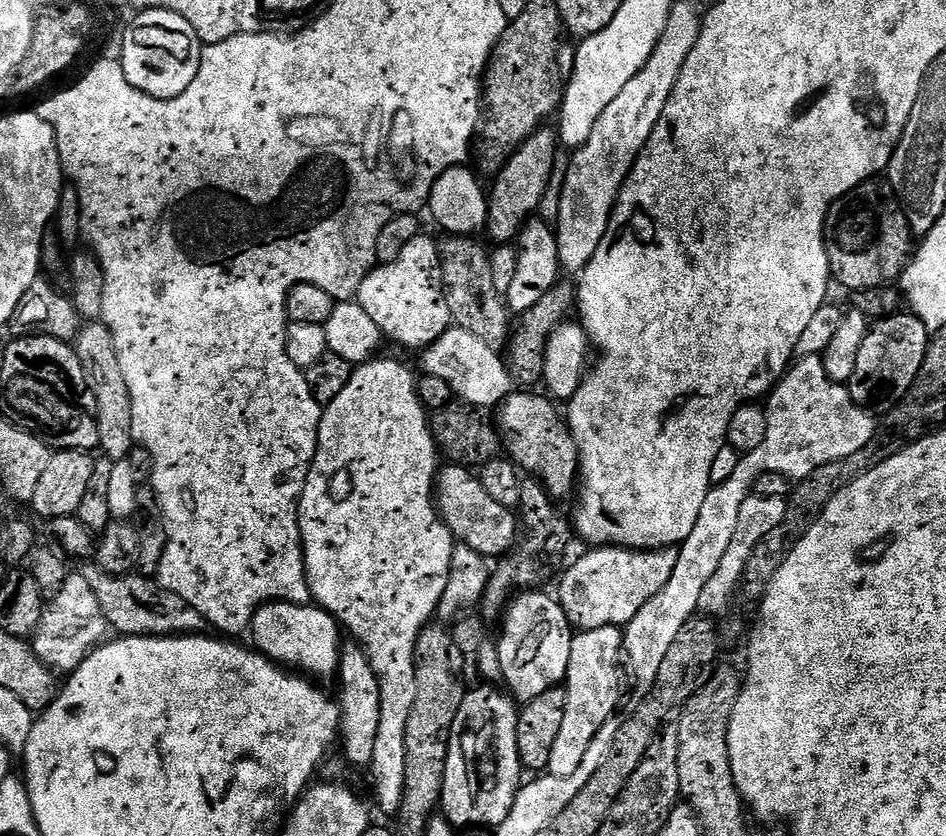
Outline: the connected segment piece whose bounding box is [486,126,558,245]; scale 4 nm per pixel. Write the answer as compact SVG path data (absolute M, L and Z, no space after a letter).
M541 126L532 133L522 146L504 163L501 172L497 172L490 184L488 197L488 223L486 233L497 245L512 244L524 229L525 224L537 215L540 203L548 192L548 183L556 172L556 148L558 136L548 126Z

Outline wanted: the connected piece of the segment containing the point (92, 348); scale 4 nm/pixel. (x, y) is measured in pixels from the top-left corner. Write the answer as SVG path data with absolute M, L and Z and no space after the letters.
M88 322L76 335L74 347L78 354L78 362L82 362L87 391L96 399L94 415L100 439L99 451L109 456L113 462L127 460L134 447L132 403L130 390L126 390L126 378L122 378L122 366L118 366L118 350L114 350L114 338L102 322Z

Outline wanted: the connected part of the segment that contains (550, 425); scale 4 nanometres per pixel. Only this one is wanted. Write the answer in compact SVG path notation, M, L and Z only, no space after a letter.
M513 390L499 405L498 427L503 451L512 463L525 473L539 478L553 497L561 498L577 491L580 451L572 431L568 429L567 419L561 409L559 412L555 407L559 408L547 395L539 396L536 390Z

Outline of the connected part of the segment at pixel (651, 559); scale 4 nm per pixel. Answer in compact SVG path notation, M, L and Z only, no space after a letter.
M596 546L563 569L558 599L573 629L589 632L602 626L626 626L670 582L680 557L675 547L633 550L615 546Z

